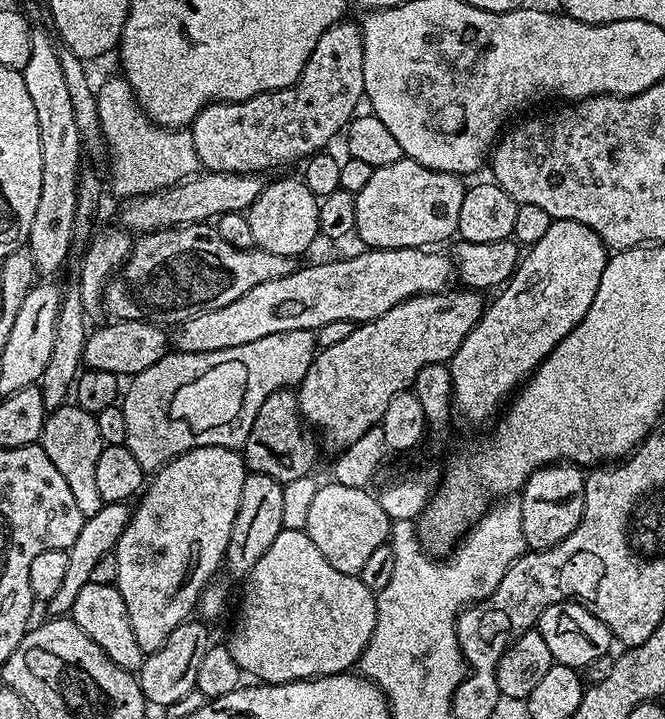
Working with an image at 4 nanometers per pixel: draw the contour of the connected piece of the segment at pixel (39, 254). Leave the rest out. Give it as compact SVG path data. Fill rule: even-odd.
M33 27L30 59L22 69L26 91L34 101L34 110L38 110L38 134L42 142L42 194L38 197L38 210L34 213L26 247L34 258L37 273L41 277L52 278L67 262L68 255L74 252L74 210L78 208L77 179L82 171L82 141L78 125L74 123L74 106L70 102L66 74L62 71L60 48L54 43L53 33L45 28Z

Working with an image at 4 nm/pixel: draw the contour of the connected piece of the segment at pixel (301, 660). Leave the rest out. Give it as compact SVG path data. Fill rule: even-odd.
M284 527L278 538L274 538L270 550L258 558L254 570L248 572L243 584L240 613L236 616L232 633L226 639L226 647L234 662L238 662L241 673L245 677L253 676L253 681L289 684L295 680L314 680L318 676L333 676L349 671L366 650L370 634L374 634L377 593L362 586L359 576L334 570L334 566L322 558L322 550L310 542L305 531Z

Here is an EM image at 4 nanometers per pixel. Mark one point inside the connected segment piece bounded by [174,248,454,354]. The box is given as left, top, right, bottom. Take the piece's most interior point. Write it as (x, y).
(361, 288)

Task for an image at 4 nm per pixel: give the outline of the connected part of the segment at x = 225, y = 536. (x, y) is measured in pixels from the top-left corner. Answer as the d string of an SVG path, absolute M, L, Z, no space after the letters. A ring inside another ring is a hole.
M202 446L174 457L164 467L157 468L147 481L139 497L140 505L132 508L132 516L126 530L122 530L122 538L118 538L114 553L118 562L115 586L122 594L122 602L126 602L134 638L146 654L158 650L197 611L201 594L215 577L212 575L221 571L238 502L242 502L242 482L248 473L243 455L237 449Z

